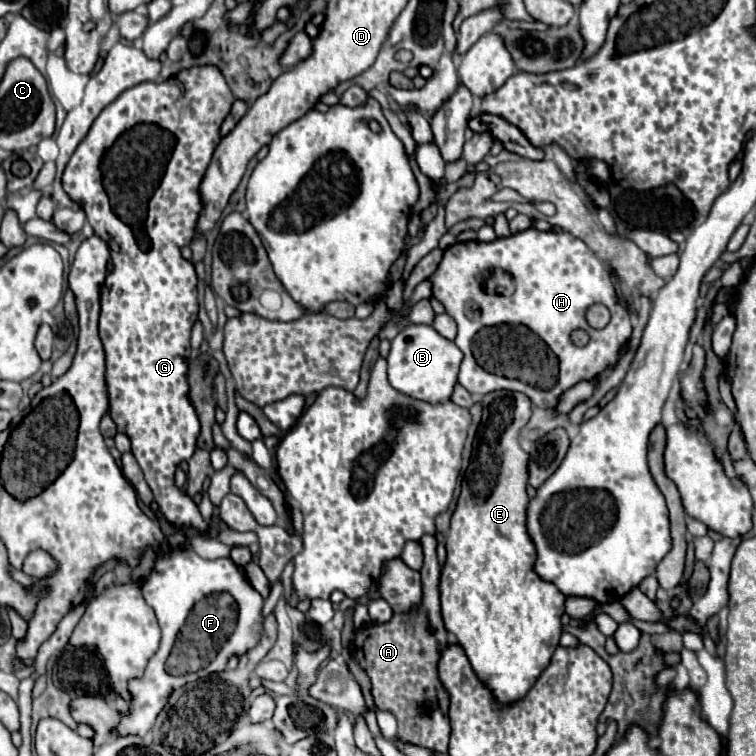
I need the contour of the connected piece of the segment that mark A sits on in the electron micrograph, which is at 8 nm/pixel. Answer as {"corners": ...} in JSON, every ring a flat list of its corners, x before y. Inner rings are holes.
{"corners":[[426,534,420,538,424,548,422,606,410,614,394,614,386,624,374,624,358,630,358,644,362,650,362,668,372,680,372,696,376,706,386,706,398,720,398,736,410,744,424,746,436,752,448,752,450,724,446,714,438,706,438,674,436,662,440,656,438,640,428,624,428,606,440,604,440,564,436,556,436,536],[394,706,406,706,406,710,394,710]]}

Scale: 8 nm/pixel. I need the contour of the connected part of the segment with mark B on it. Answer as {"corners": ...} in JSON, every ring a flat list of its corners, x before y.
{"corners":[[408,324,394,340,388,354,388,380,390,384,418,400,426,402,446,402,456,384,458,366,462,362,462,352,454,342,442,338,432,326]]}

